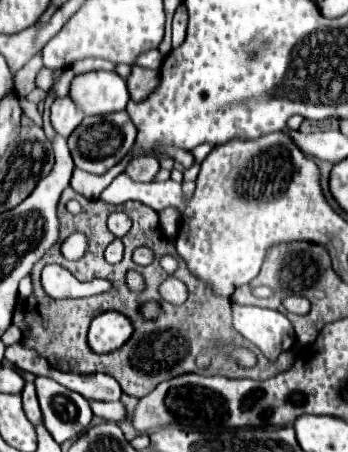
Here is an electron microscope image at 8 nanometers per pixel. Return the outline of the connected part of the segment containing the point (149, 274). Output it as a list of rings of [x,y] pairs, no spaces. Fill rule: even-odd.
[[[66,188],[60,196],[60,204],[56,206],[58,210],[58,218],[60,222],[59,227],[59,244],[54,245],[53,248],[42,258],[36,262],[36,266],[32,268],[32,286],[34,286],[34,292],[28,296],[26,304],[24,304],[24,320],[26,320],[26,330],[22,332],[22,344],[26,348],[32,348],[36,350],[42,358],[46,358],[50,362],[52,368],[60,370],[60,372],[76,372],[76,374],[96,374],[96,372],[104,372],[112,378],[118,380],[118,384],[122,386],[122,390],[128,394],[128,396],[134,396],[134,398],[142,398],[146,396],[148,392],[152,392],[160,382],[164,380],[170,380],[170,378],[176,378],[176,376],[182,376],[182,374],[188,374],[188,372],[194,372],[194,374],[222,374],[226,378],[270,378],[274,376],[276,372],[282,372],[286,368],[292,366],[294,362],[294,354],[292,352],[282,352],[278,356],[276,362],[270,362],[254,344],[250,344],[248,340],[244,340],[234,328],[232,328],[232,310],[230,310],[230,300],[228,298],[220,298],[216,294],[212,294],[208,290],[208,286],[200,280],[194,280],[192,274],[188,272],[186,264],[178,258],[178,268],[174,272],[174,278],[182,280],[186,286],[188,286],[188,300],[180,306],[174,306],[174,304],[168,304],[160,298],[158,294],[158,286],[160,282],[166,280],[166,272],[164,268],[160,266],[160,258],[170,254],[174,250],[174,246],[166,244],[166,236],[158,224],[158,214],[148,208],[146,204],[142,202],[134,202],[134,200],[128,200],[124,204],[104,204],[104,200],[88,200],[80,194],[76,194],[72,188]],[[70,198],[76,198],[80,204],[82,204],[82,212],[80,214],[70,214],[66,210],[66,202]],[[114,210],[122,210],[130,216],[132,220],[132,228],[130,232],[122,238],[124,242],[124,258],[120,264],[108,264],[104,260],[104,248],[114,240],[112,232],[106,228],[106,218],[110,212]],[[74,230],[80,230],[88,236],[88,252],[84,254],[84,258],[76,260],[76,262],[68,262],[60,254],[60,250],[56,247],[59,246],[70,232]],[[136,246],[150,246],[154,252],[156,252],[156,260],[150,264],[150,266],[138,266],[132,262],[132,250]],[[47,264],[60,264],[64,268],[68,268],[78,280],[86,282],[86,280],[92,280],[92,278],[106,278],[112,282],[112,290],[104,292],[104,294],[96,294],[96,296],[88,296],[88,298],[76,298],[76,300],[54,300],[50,298],[42,284],[40,284],[40,270],[43,270]],[[128,270],[138,270],[144,278],[146,278],[146,290],[142,294],[134,294],[128,290],[126,282],[124,282],[124,276]],[[148,300],[156,300],[160,306],[162,306],[162,314],[158,314],[156,318],[144,318],[138,308],[148,302]],[[108,310],[116,310],[124,316],[130,318],[130,322],[134,324],[134,334],[130,336],[130,340],[120,348],[120,350],[114,350],[110,354],[96,354],[90,350],[88,342],[86,342],[86,332],[88,332],[88,326],[92,322],[92,318],[96,314],[102,314],[102,312],[108,312]],[[212,340],[226,340],[226,342],[234,342],[234,344],[240,344],[240,346],[246,346],[250,348],[256,358],[258,358],[258,364],[254,368],[240,368],[234,360],[226,358],[226,356],[218,356],[212,360],[212,364],[206,368],[206,370],[200,370],[196,366],[196,356],[198,352],[210,344]]]

